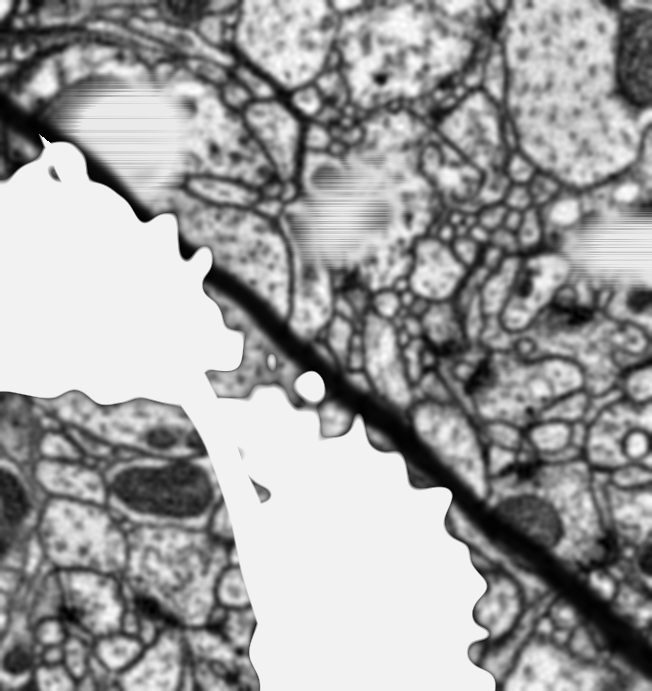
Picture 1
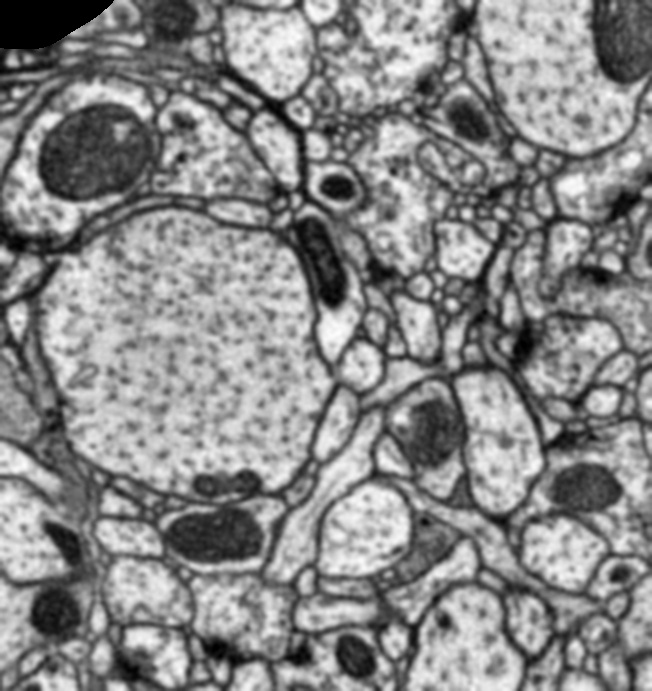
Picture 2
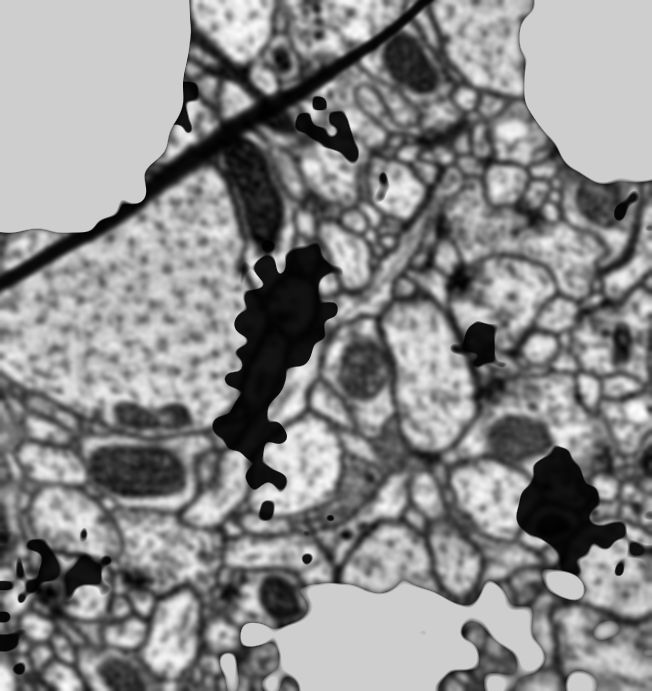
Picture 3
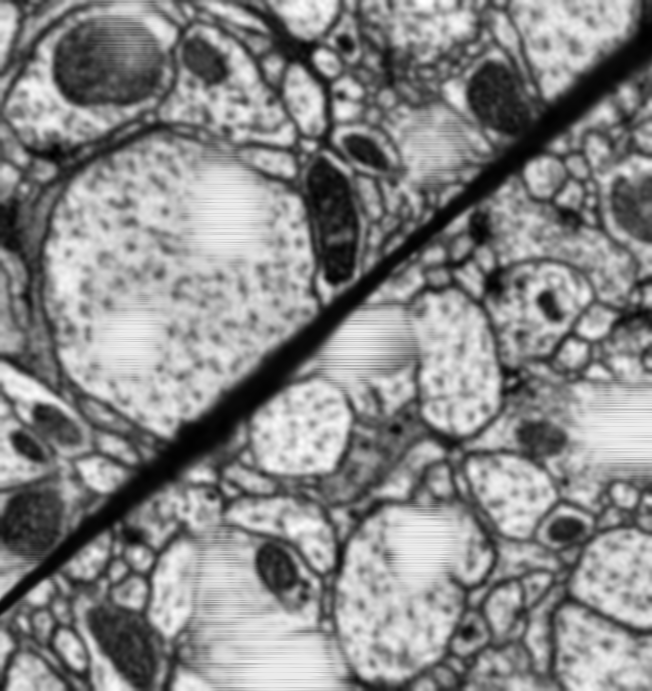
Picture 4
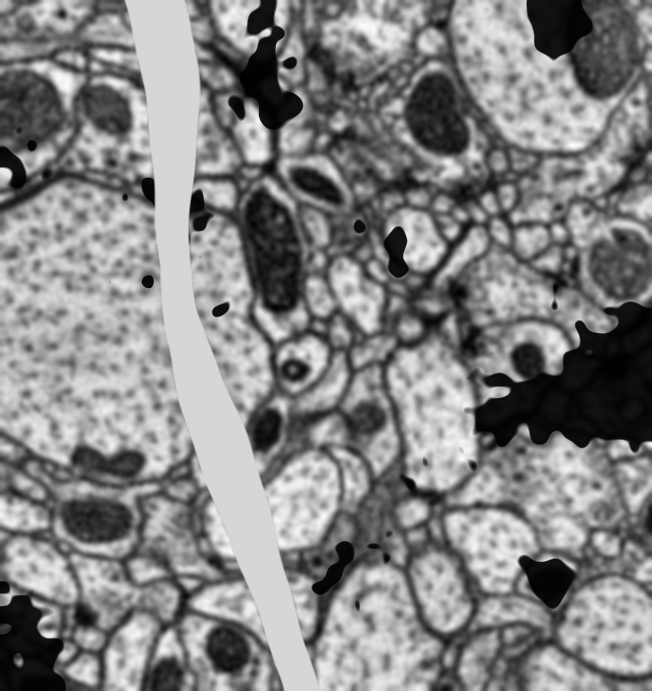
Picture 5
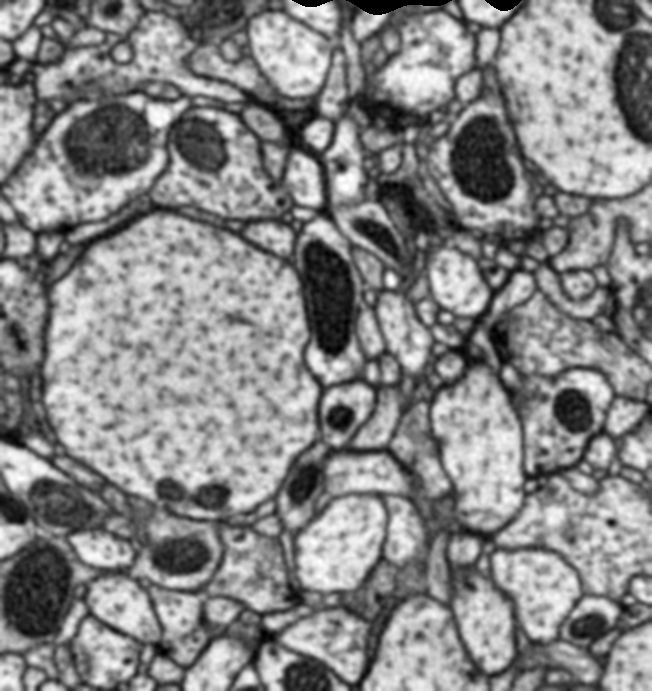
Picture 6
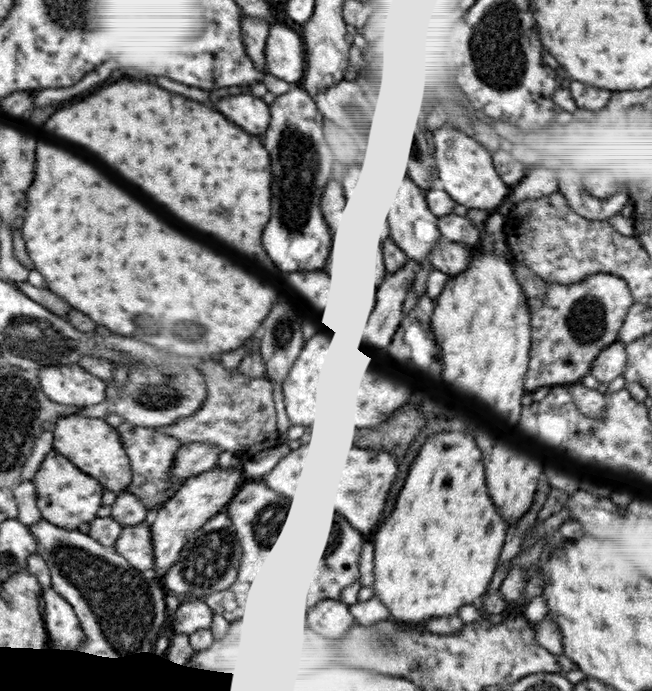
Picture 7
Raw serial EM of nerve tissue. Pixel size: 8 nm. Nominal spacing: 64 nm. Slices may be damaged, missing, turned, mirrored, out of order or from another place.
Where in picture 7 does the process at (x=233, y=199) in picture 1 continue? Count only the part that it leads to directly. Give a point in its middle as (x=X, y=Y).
(x=248, y=112)

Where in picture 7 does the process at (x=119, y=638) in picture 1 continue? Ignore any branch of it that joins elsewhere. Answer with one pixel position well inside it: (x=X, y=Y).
(x=134, y=542)

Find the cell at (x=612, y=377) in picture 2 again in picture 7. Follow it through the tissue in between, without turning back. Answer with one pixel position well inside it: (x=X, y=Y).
(x=639, y=321)

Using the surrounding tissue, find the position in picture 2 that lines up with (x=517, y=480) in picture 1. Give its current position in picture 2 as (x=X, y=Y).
(x=569, y=449)

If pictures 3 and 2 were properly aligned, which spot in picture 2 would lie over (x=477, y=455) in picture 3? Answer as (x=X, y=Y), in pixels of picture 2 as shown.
(x=547, y=507)

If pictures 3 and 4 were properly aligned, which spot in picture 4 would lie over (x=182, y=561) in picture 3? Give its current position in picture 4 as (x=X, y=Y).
(x=179, y=517)

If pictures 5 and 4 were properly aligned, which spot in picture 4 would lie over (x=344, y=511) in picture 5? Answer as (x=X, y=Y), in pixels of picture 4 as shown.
(x=357, y=439)

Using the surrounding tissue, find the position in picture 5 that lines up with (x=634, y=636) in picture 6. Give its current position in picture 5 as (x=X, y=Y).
(x=596, y=588)

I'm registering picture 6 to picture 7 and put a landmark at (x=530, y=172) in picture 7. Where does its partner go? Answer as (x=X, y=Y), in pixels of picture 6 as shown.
(x=515, y=277)

